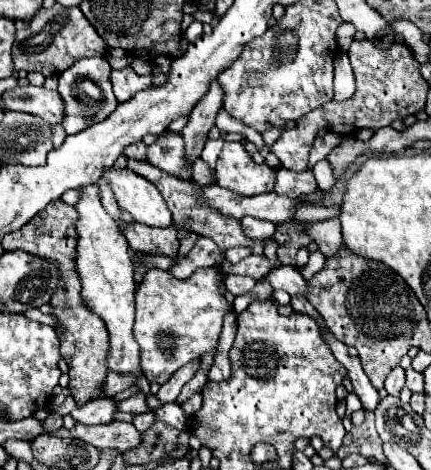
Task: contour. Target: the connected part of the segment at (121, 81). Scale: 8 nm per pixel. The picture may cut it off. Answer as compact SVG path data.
M126 66L122 70L112 70L110 80L114 86L114 94L116 94L118 102L126 102L136 92L144 90L146 86L152 86L152 75L138 76L130 66Z

